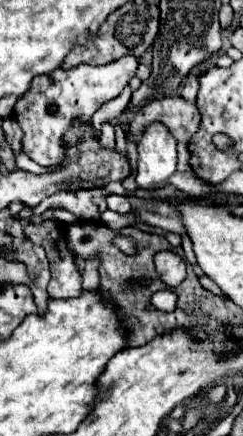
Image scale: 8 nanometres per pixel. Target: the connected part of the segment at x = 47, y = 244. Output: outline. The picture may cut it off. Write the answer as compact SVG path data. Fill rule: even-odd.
M31 223L25 227L25 235L31 243L37 243L47 251L47 259L51 265L51 281L47 289L49 295L53 299L79 297L81 275L77 271L77 263L71 249L67 249L67 233L55 223Z

